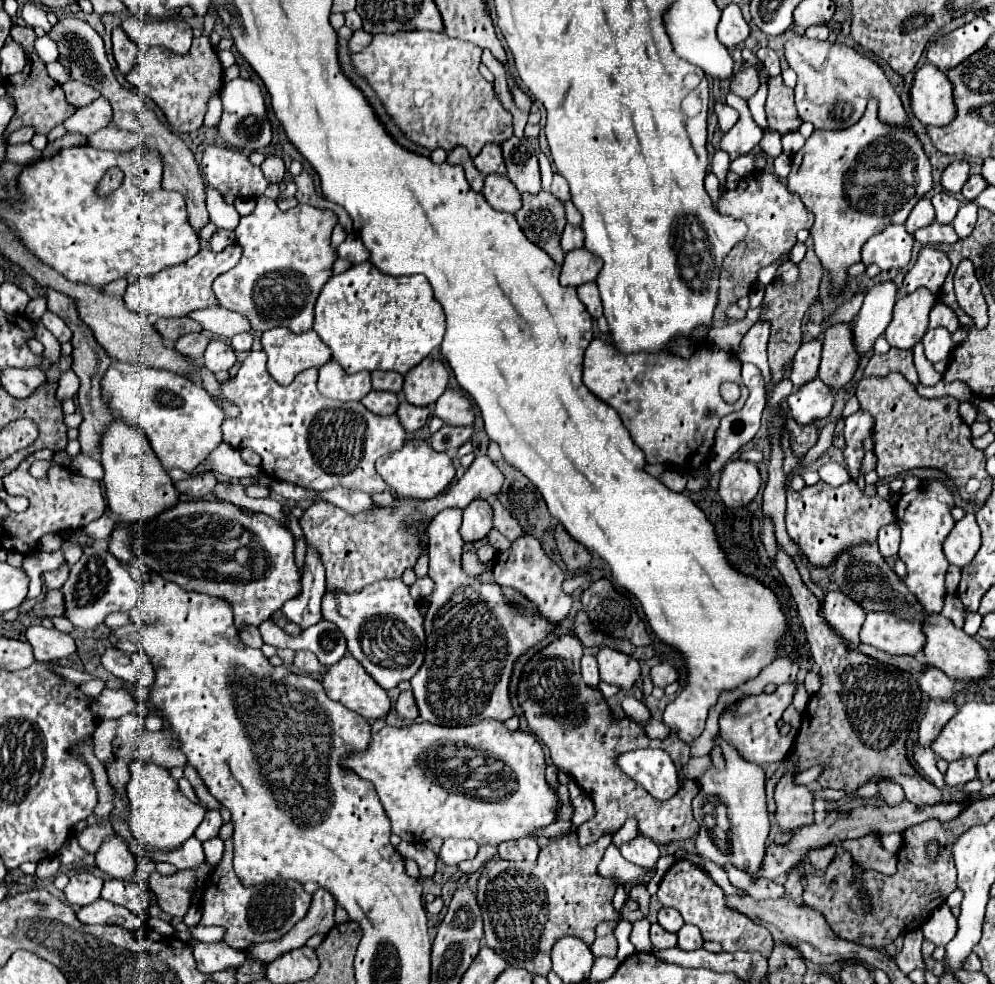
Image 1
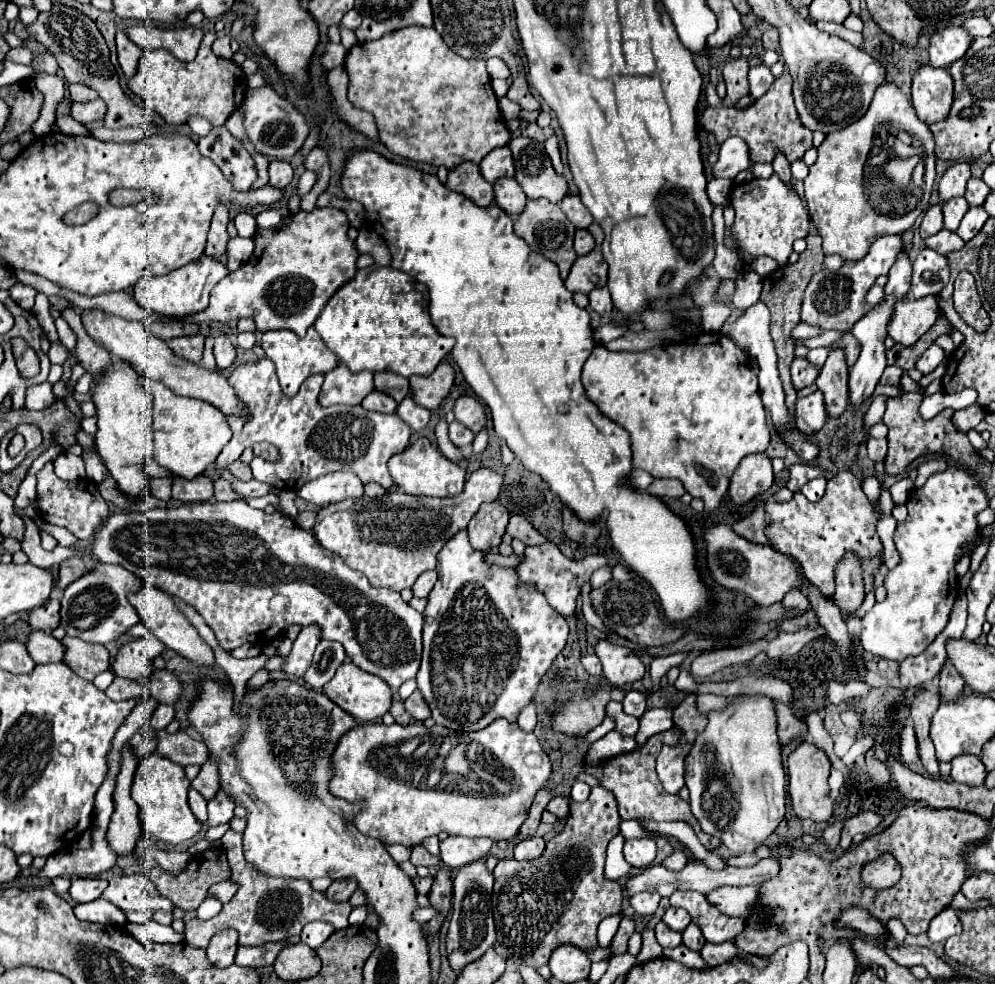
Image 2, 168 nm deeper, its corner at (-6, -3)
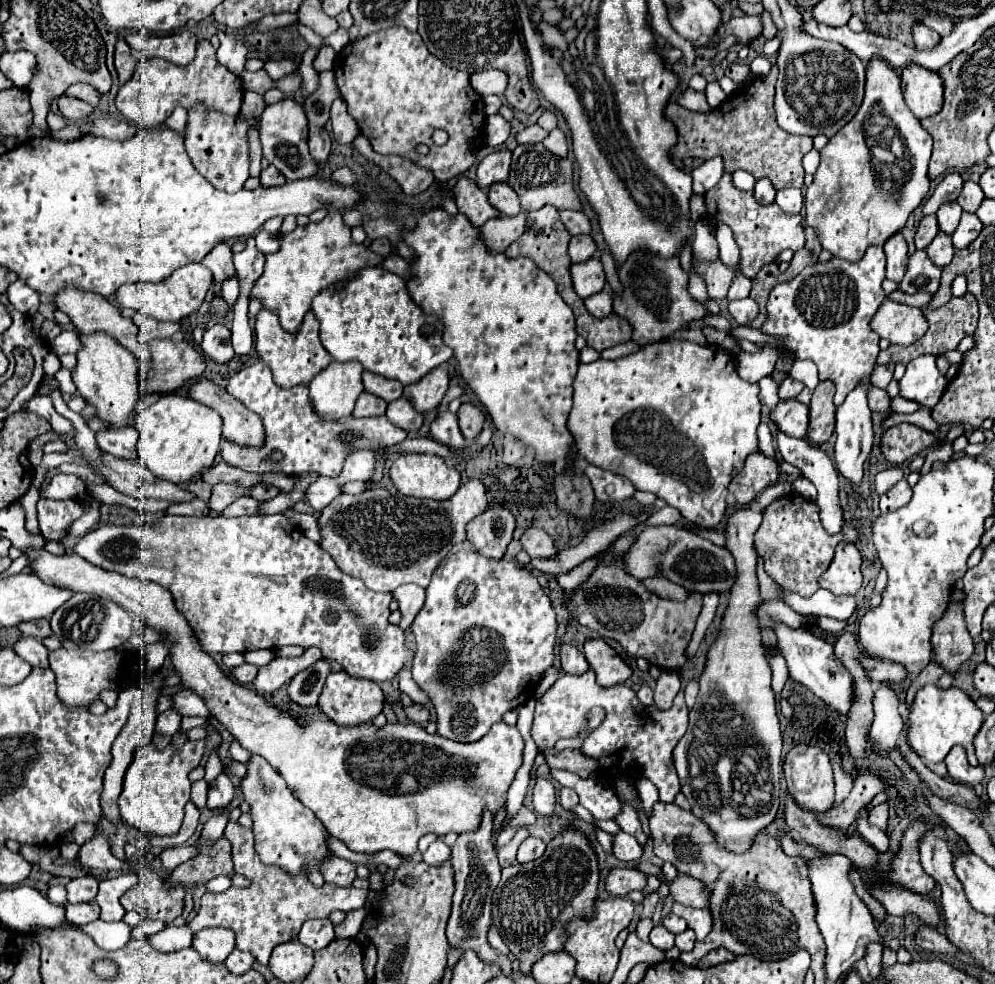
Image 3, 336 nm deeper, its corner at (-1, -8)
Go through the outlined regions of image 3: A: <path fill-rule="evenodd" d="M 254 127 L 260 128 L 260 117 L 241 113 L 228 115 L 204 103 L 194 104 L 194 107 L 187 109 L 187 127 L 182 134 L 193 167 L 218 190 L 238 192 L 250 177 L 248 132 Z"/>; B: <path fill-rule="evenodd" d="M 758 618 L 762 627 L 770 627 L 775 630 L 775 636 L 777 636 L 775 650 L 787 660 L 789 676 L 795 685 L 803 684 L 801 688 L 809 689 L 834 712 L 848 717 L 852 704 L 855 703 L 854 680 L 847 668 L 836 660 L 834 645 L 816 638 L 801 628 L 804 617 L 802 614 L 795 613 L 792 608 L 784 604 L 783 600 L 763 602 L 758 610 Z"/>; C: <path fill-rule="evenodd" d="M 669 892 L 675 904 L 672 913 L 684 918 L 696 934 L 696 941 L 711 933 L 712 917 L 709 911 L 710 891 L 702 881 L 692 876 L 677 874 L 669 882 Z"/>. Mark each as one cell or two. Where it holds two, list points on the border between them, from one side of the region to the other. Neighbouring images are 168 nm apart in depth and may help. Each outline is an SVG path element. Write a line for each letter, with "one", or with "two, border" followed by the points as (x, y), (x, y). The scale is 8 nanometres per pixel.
A: one
B: two, border (769, 626), (778, 620), (791, 627), (800, 628)
C: two, border (675, 903), (682, 903), (690, 907), (707, 908)

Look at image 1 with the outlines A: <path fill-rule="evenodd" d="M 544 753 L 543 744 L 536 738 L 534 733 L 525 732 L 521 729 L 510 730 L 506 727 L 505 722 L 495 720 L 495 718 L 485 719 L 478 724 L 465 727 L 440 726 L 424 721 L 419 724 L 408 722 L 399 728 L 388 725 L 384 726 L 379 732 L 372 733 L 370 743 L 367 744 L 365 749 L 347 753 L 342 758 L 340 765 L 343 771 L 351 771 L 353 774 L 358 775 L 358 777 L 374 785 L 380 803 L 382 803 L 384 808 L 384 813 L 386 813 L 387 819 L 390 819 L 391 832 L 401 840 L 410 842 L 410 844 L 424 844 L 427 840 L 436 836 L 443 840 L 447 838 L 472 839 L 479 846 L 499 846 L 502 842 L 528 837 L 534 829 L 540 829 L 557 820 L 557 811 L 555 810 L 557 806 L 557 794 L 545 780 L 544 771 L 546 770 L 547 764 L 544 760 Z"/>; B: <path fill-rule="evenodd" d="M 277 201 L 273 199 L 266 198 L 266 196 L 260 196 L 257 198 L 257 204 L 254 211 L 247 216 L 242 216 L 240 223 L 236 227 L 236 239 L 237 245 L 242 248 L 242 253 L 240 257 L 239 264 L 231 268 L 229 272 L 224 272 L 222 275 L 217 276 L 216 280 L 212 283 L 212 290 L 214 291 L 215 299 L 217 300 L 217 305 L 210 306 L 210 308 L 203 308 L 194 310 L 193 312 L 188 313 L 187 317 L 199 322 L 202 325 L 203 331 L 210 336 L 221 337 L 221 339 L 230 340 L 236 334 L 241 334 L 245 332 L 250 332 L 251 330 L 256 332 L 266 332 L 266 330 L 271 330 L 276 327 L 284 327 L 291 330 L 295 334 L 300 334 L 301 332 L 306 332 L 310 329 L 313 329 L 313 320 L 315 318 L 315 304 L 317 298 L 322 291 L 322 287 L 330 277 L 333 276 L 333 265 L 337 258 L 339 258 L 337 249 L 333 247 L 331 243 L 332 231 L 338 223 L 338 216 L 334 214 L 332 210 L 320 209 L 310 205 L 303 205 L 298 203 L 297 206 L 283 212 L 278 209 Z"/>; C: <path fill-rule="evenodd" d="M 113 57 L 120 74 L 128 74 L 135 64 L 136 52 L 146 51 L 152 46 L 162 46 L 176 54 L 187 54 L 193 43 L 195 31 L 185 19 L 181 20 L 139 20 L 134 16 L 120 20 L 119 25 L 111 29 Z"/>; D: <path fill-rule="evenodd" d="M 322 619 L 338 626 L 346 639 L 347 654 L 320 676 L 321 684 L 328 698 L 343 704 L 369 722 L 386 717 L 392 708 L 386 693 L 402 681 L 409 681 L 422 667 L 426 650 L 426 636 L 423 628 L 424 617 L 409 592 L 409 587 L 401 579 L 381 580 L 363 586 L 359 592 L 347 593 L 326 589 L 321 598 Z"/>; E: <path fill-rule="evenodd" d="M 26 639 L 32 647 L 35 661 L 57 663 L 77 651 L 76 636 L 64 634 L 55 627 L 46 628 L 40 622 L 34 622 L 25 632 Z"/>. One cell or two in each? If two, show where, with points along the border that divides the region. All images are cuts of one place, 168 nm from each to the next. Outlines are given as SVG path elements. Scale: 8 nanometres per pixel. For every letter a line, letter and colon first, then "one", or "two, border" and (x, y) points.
A: one
B: two, border (217, 305), (241, 313), (249, 321), (251, 329)
C: two, border (119, 24), (121, 30), (138, 47)
D: two, border (347, 653), (366, 672), (386, 690)
E: one

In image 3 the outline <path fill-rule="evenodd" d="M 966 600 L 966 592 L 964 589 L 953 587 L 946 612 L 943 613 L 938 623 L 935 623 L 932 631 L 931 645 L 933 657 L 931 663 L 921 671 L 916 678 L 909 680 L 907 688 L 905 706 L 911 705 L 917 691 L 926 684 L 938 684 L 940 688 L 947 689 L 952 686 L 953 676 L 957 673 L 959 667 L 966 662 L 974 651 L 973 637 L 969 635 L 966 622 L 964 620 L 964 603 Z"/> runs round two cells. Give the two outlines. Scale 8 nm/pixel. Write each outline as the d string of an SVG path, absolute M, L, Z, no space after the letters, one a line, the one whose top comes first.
M953 587L946 612L935 623L931 637L934 660L954 674L974 651L974 640L964 620L965 600L964 589Z
M934 657L931 658L931 663L927 664L926 668L921 671L916 678L909 680L909 685L907 688L905 706L911 705L913 698L917 691L926 684L938 684L940 688L947 689L952 686L954 673L951 671L945 670L939 662L934 660Z

